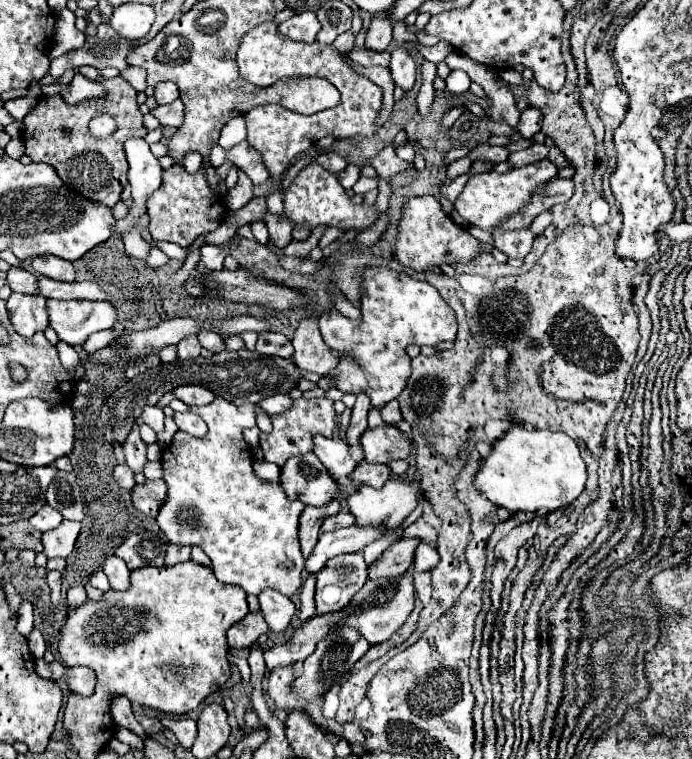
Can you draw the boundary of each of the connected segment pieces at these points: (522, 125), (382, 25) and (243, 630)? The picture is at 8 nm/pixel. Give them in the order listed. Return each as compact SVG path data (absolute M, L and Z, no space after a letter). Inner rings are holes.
M527 107L521 113L521 119L517 123L519 135L525 139L531 139L535 133L539 133L539 129L541 129L541 111L535 107Z
M377 13L371 21L369 31L367 31L365 47L373 49L373 51L385 51L391 43L391 31L393 31L393 25L385 17L385 13Z
M247 613L243 621L237 621L231 629L227 629L227 641L231 647L249 647L259 639L261 633L267 633L269 627L263 621L261 613Z

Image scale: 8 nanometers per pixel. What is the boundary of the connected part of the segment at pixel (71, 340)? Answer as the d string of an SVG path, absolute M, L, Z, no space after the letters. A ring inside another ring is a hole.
M47 299L47 311L51 327L69 345L81 345L91 333L109 329L117 319L109 301Z

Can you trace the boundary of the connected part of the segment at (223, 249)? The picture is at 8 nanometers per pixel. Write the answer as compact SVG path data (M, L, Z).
M203 245L201 247L201 261L213 269L213 271L221 271L223 269L223 261L229 255L229 247L227 245Z

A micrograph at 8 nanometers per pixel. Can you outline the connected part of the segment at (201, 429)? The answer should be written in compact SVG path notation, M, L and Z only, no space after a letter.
M187 411L187 413L173 413L173 417L175 417L175 423L177 423L177 427L181 429L181 431L187 431L189 435L193 435L193 437L205 437L205 433L207 433L207 425L203 423L203 419L199 417L199 415L195 415L195 413L191 413L191 411Z

